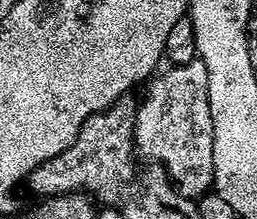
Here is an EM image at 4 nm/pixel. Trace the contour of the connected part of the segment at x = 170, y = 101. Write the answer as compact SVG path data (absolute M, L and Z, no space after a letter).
M199 57L184 66L172 65L146 83L147 95L135 112L134 149L147 158L156 158L174 189L184 198L198 200L212 189L213 136L215 125L209 112L209 76Z

